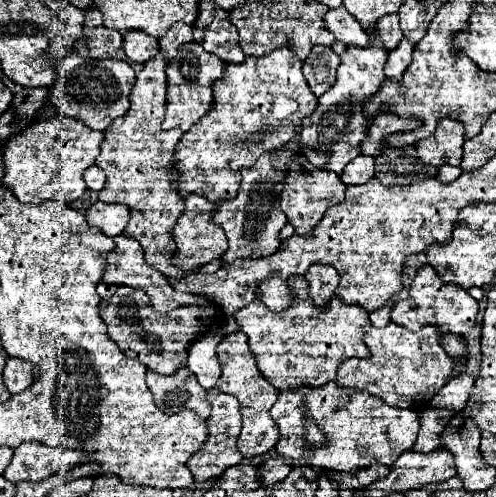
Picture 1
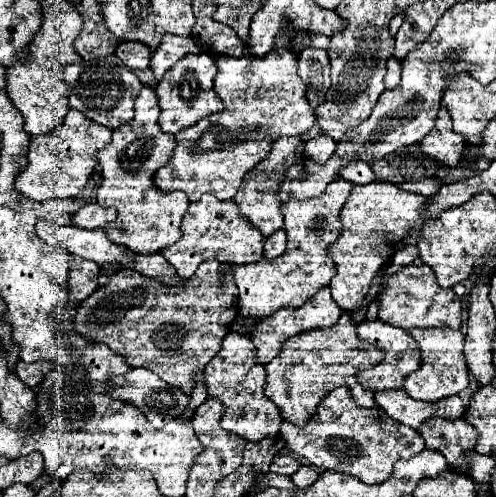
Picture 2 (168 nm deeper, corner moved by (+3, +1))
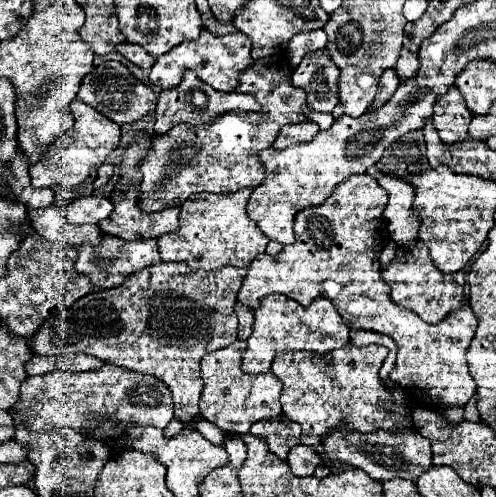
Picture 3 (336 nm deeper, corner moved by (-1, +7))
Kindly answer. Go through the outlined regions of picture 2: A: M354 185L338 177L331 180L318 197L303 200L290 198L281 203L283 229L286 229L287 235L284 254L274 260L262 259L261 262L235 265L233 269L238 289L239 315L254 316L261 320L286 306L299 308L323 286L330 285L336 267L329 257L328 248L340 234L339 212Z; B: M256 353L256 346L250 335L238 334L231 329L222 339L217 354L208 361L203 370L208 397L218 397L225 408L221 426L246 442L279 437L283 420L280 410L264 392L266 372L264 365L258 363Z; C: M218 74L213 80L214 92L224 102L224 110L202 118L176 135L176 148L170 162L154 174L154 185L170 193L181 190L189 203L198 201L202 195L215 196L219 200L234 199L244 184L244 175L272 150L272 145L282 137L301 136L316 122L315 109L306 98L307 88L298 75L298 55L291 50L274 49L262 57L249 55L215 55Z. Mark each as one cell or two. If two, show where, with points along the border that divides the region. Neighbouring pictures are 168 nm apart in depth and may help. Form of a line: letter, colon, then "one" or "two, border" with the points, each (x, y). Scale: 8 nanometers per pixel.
A: one
B: one
C: one

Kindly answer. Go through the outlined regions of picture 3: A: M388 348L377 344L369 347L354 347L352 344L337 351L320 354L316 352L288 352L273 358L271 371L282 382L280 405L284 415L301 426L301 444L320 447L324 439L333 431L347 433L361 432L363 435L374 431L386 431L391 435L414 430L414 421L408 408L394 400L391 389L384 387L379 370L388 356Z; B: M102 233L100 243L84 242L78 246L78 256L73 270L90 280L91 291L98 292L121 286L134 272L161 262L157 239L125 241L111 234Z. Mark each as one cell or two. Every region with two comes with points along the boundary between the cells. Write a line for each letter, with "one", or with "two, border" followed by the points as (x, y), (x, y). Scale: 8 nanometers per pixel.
A: one
B: one

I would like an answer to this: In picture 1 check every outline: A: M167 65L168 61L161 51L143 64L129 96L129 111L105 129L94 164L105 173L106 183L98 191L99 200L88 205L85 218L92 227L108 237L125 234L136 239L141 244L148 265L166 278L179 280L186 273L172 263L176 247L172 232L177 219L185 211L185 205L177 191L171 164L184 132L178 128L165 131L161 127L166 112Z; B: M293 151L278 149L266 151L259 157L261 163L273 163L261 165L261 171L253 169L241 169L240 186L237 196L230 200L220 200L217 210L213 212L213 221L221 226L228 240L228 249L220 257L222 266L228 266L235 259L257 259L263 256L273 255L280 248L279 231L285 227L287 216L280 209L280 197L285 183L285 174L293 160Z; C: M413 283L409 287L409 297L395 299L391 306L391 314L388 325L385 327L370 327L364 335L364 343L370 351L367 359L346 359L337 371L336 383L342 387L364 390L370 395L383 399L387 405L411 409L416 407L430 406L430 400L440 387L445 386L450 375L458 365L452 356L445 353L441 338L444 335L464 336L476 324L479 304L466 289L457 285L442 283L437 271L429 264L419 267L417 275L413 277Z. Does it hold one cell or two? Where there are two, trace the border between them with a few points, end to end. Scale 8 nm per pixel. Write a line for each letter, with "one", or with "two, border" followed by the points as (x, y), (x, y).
A: two, border (99, 200), (122, 203), (126, 206), (129, 211), (129, 217), (122, 230), (123, 233)
B: one
C: two, border (391, 322), (401, 324), (413, 331), (421, 326), (434, 325), (444, 334)

